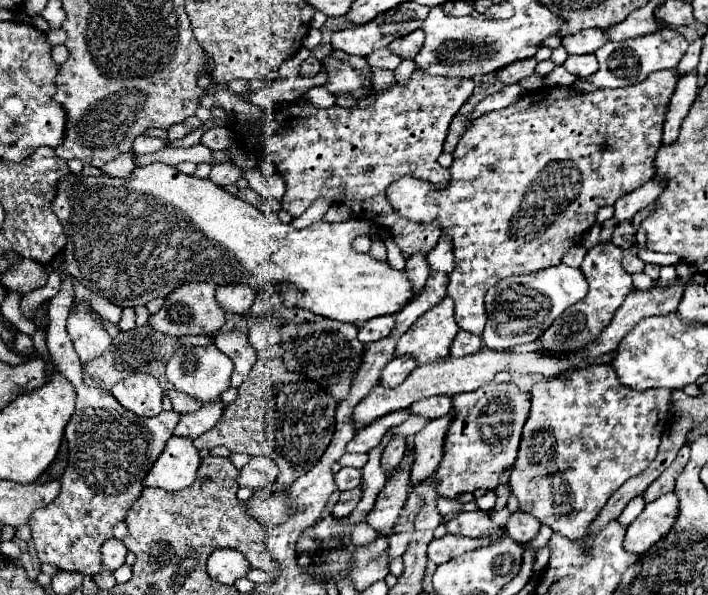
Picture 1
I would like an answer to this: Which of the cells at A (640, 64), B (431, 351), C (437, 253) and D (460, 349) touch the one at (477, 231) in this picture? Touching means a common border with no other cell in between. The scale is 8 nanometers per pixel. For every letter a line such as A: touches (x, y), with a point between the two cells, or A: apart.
A: touches (638, 81)
B: touches (454, 312)
C: touches (452, 250)
D: touches (469, 332)

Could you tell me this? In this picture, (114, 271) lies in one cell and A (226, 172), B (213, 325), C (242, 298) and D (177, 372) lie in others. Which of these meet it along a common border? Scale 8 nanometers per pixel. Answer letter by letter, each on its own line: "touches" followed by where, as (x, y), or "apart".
A: touches (215, 182)
B: touches (192, 282)
C: touches (240, 282)
D: apart

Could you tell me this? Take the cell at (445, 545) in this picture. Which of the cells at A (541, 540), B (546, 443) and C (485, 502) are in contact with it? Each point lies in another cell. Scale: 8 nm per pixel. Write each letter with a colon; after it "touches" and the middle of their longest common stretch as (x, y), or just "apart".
A: apart
B: apart
C: apart

